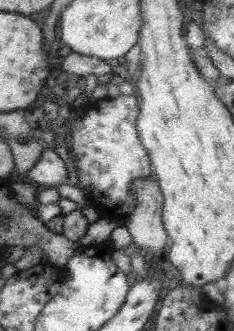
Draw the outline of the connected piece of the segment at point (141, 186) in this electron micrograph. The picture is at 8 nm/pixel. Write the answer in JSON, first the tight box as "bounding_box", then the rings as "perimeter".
{"bounding_box":[125,178,167,255],"perimeter":[[[155,178],[137,179],[132,188],[132,194],[137,199],[137,206],[133,210],[133,214],[126,220],[125,226],[129,229],[133,243],[143,250],[143,253],[152,253],[157,255],[161,253],[167,242],[167,232],[162,222],[162,209],[164,198]]]}

